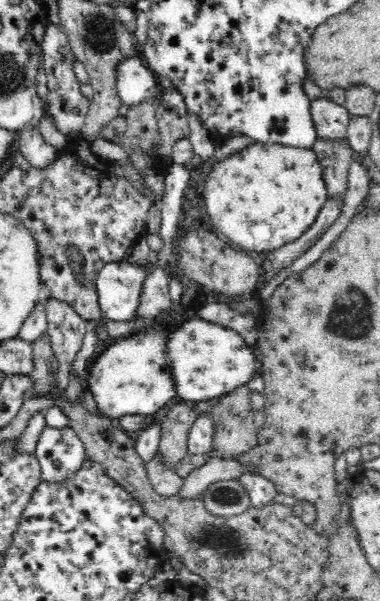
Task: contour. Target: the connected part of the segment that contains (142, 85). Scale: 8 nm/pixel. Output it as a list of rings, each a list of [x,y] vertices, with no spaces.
[[[142,56],[126,58],[118,64],[116,90],[129,108],[144,102],[157,105],[164,88],[157,73],[148,67]]]

